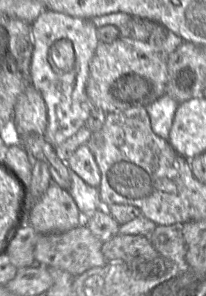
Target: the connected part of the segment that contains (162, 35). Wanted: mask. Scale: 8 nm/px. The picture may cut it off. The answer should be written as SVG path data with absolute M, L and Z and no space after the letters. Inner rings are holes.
M131 17L128 22L116 27L120 29L121 38L140 40L164 54L172 53L184 42L163 25L139 17Z

